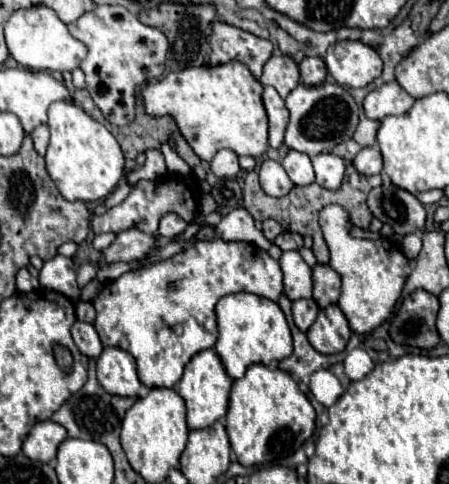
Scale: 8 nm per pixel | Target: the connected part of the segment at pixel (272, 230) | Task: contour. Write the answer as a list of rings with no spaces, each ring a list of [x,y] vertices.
[[[268,219],[268,221],[262,223],[262,233],[264,233],[264,237],[266,237],[268,241],[274,241],[274,237],[276,237],[278,233],[282,233],[282,227],[280,227],[274,219]]]

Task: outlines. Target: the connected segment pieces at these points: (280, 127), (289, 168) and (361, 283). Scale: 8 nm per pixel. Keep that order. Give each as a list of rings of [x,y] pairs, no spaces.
[[[264,87],[262,103],[264,103],[268,121],[270,121],[270,147],[278,149],[284,145],[284,131],[288,125],[288,109],[284,105],[284,99],[278,95],[278,91],[274,87]]]
[[[288,151],[282,165],[294,185],[310,185],[314,181],[314,169],[312,169],[310,157],[306,153]]]
[[[326,205],[320,211],[320,227],[330,249],[330,265],[342,279],[338,307],[346,315],[354,333],[370,333],[378,325],[382,325],[392,313],[392,307],[398,301],[406,283],[404,267],[408,265],[408,259],[402,255],[400,247],[390,241],[352,237],[348,233],[352,227],[350,215],[342,205]]]

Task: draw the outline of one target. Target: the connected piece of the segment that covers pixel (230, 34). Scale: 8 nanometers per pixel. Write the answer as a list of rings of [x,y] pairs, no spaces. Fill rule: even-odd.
[[[216,21],[212,27],[210,47],[210,65],[238,61],[250,69],[254,79],[260,79],[262,67],[272,55],[272,43],[268,39],[254,37],[252,33],[222,21]]]

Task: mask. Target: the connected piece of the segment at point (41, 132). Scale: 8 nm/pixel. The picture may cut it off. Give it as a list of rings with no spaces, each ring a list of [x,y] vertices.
[[[40,125],[32,131],[32,139],[34,139],[34,147],[36,151],[44,157],[46,155],[46,147],[48,147],[48,125]]]

